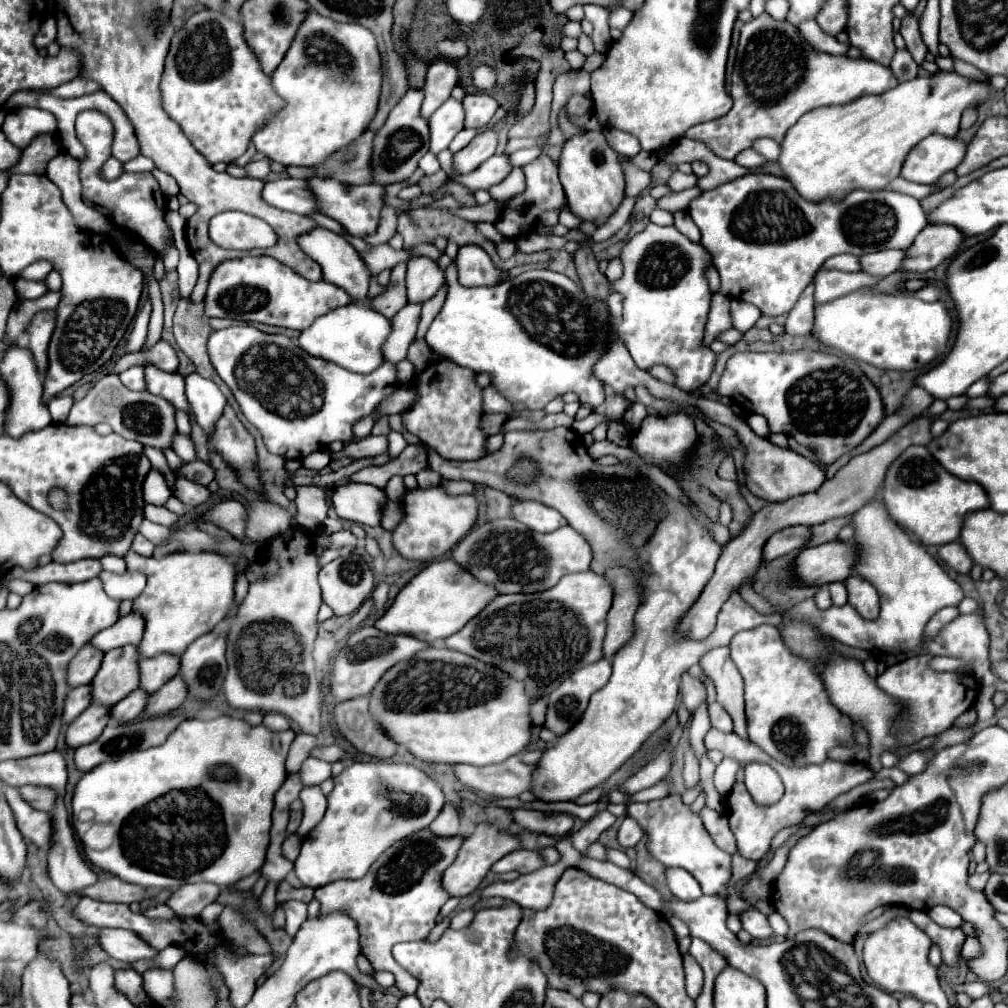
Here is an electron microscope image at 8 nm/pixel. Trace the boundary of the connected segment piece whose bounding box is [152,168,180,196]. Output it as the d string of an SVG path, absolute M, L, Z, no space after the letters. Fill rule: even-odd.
M155 168L152 172L160 185L161 191L167 196L175 196L180 192L176 180L169 174Z

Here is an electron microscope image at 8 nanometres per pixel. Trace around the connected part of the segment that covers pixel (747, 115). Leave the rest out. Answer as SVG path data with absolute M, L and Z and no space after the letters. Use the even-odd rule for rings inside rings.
M763 12L761 16L753 18L751 22L747 22L741 28L741 40L739 40L739 48L737 48L737 60L735 60L733 84L731 84L731 96L733 96L731 112L721 116L719 120L703 122L703 124L689 128L687 138L705 142L719 158L735 160L739 152L751 148L753 142L759 138L771 138L777 144L781 144L785 132L805 112L811 112L813 108L823 108L823 106L833 106L833 104L849 104L861 96L881 94L895 86L897 86L897 78L891 74L891 70L887 66L881 66L881 64L865 60L865 58L851 60L847 56L831 56L825 52L815 52L815 50L811 50L811 46L805 42L801 32L793 24L777 22L769 14Z

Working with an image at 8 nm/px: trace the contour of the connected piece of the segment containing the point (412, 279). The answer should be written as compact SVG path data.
M427 256L413 258L407 264L407 302L421 304L435 296L443 286L445 272Z

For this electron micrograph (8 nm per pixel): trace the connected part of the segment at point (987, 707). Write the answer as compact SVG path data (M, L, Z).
M983 688L981 694L979 694L979 698L977 698L975 710L977 710L977 714L979 714L979 720L983 720L983 722L991 720L993 714L995 714L995 706L993 706L993 702L991 702L991 698L993 698L995 692L997 692L995 688Z

